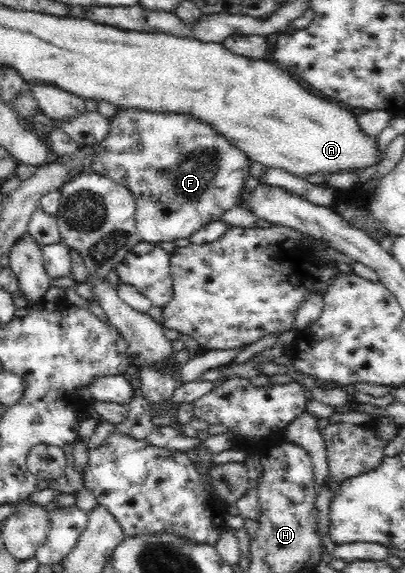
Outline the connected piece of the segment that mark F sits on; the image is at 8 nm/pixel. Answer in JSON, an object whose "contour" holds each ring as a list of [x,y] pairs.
{"contour":[[[116,105],[117,112],[115,115],[107,118],[109,131],[107,136],[102,137],[101,141],[90,145],[90,164],[91,172],[101,177],[111,180],[126,187],[134,197],[136,203],[136,212],[134,215],[136,230],[141,242],[158,244],[161,241],[173,241],[179,237],[189,237],[195,233],[202,225],[208,224],[210,221],[221,220],[227,211],[231,211],[234,207],[240,206],[241,195],[243,195],[243,187],[252,173],[252,160],[249,156],[237,146],[231,144],[223,134],[217,132],[213,125],[207,121],[199,120],[189,113],[179,112],[155,112],[153,110],[145,110],[143,108],[135,109],[129,106]]]}

